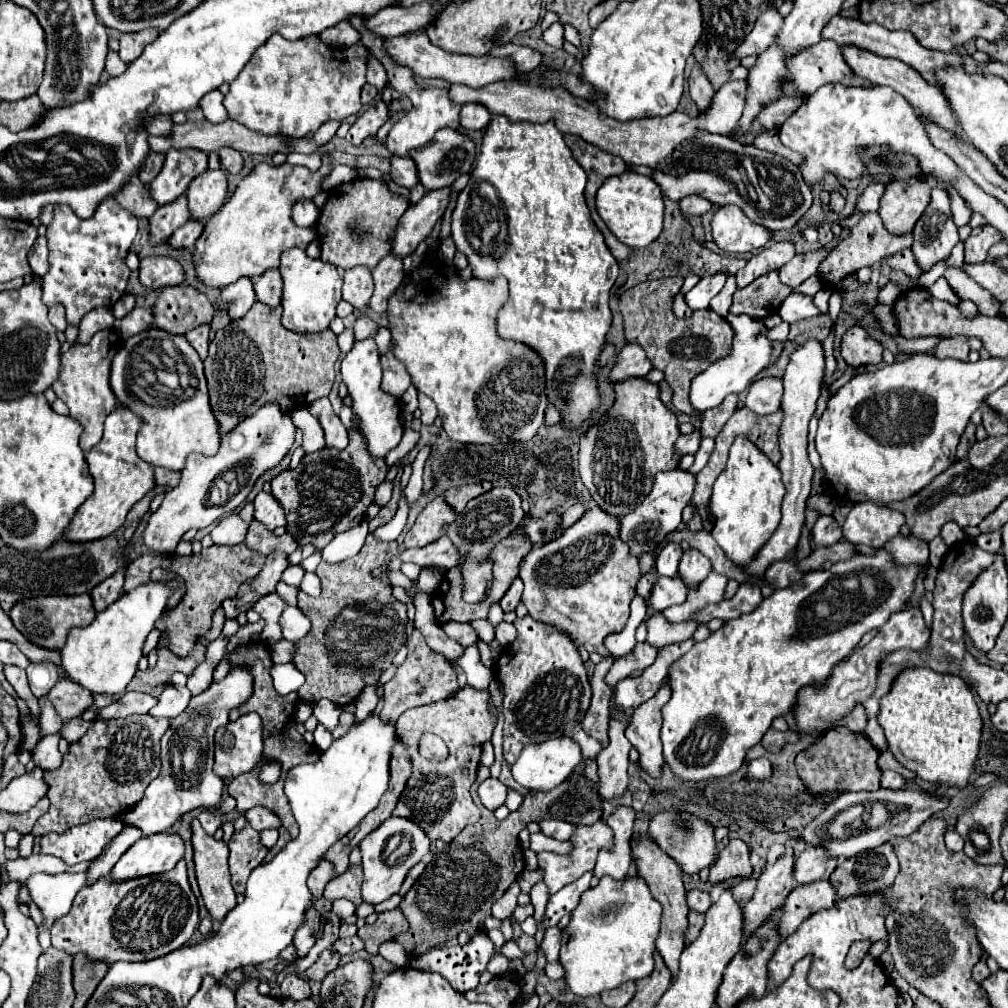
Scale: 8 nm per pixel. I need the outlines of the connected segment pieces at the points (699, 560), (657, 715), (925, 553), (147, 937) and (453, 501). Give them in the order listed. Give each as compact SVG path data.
M691 548L683 552L681 562L679 562L679 574L685 584L703 582L709 576L709 572L711 572L711 562L699 550Z
M663 684L661 690L651 700L647 700L645 704L633 710L631 724L625 730L625 736L639 752L639 766L651 778L661 778L663 774L661 768L665 760L663 760L659 730L661 730L661 708L665 706L667 698L671 698L671 690L667 684Z
M897 534L891 538L883 548L887 548L896 564L926 564L929 559L929 548L927 542L921 542L917 536L901 536Z
M181 860L173 870L165 874L135 878L127 882L109 882L107 878L101 878L93 886L83 888L63 918L59 918L51 930L51 944L57 950L65 950L67 954L85 954L89 960L95 962L107 962L113 964L117 960L129 960L129 962L145 962L161 958L177 948L181 948L191 934L195 932L199 924L199 912L197 912L197 900L189 888L187 882L187 870L185 862Z
M477 482L477 484L467 484L467 486L461 486L461 488L453 488L453 490L447 490L445 492L445 502L449 502L449 506L453 506L453 510L459 514L463 512L465 504L471 500L471 498L477 498L479 494L491 490L491 484L489 482Z

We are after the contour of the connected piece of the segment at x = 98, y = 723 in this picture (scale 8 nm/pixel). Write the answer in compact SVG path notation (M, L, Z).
M149 714L111 720L97 718L85 736L69 746L69 754L63 756L61 768L45 772L51 806L43 818L35 822L31 834L39 838L47 832L65 832L71 826L119 816L131 810L143 798L149 782L159 774L159 740L167 728L167 718Z

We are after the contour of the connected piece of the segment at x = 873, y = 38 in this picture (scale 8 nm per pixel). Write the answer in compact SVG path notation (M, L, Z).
M837 16L837 18L831 18L829 20L829 26L825 26L823 30L823 38L827 40L833 40L837 42L839 46L847 46L847 44L855 44L859 48L865 48L869 52L875 52L879 56L887 56L887 58L897 58L901 62L905 62L907 66L915 68L929 84L935 84L933 80L933 70L935 68L943 68L943 66L961 66L961 56L955 54L955 52L937 52L937 50L929 50L929 48L923 48L913 34L909 32L889 32L887 28L883 28L881 24L863 24L861 20L851 20L851 18L843 18L843 16Z

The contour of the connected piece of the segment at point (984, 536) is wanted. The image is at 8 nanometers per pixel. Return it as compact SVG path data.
M999 532L981 533L981 536L967 537L973 540L981 550L987 550L987 552L993 552L993 554L997 554L1001 550L1001 534Z

